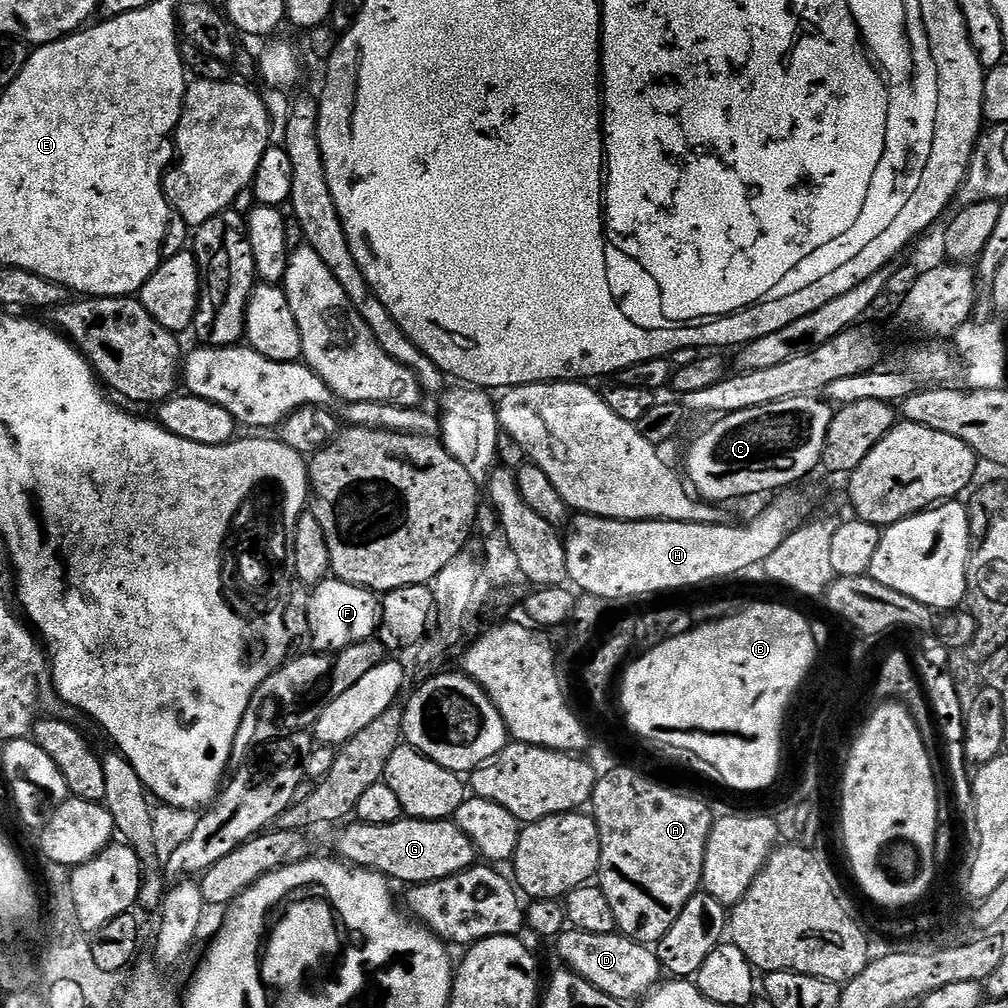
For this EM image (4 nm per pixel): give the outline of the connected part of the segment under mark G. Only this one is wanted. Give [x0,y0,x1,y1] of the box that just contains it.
[335,818,478,886]

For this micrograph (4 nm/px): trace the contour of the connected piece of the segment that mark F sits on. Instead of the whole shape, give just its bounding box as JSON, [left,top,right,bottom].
[308,578,382,654]

